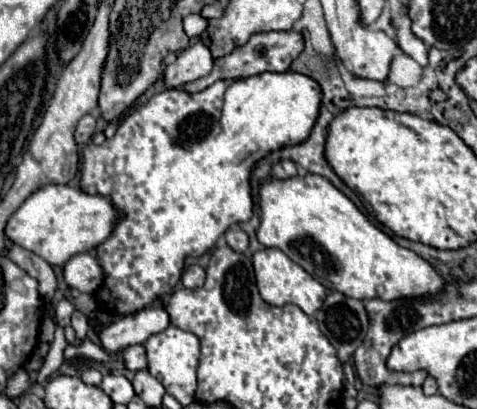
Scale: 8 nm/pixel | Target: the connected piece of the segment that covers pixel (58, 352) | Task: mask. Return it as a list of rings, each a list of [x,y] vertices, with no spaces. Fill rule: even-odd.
[[[56,324],[54,340],[50,345],[50,350],[45,357],[42,368],[39,370],[36,384],[43,386],[47,381],[47,378],[63,364],[64,349],[67,345],[68,343],[64,336],[64,329]]]

